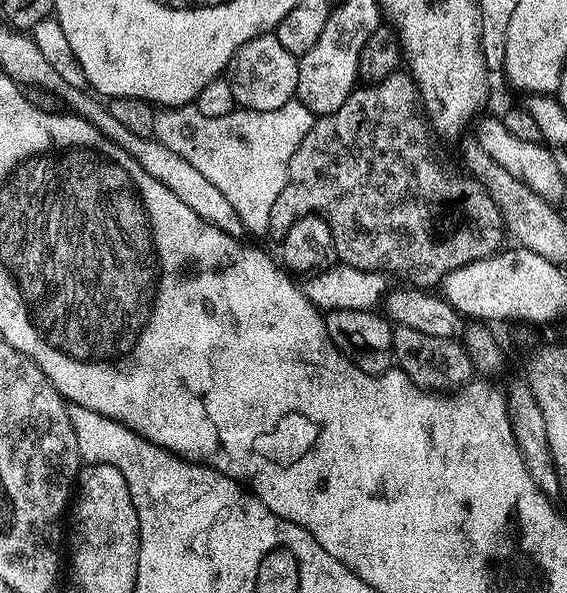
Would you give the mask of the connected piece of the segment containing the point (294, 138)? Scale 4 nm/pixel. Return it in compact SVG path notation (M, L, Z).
M296 100L275 111L265 111L265 166L261 166L261 138L257 138L257 166L253 170L249 170L249 115L250 110L242 108L233 109L227 116L203 116L193 104L165 108L155 120L155 136L227 196L227 204L235 208L246 231L265 236L269 234L271 207L289 179L291 156L295 156L303 136L311 132L315 115Z

